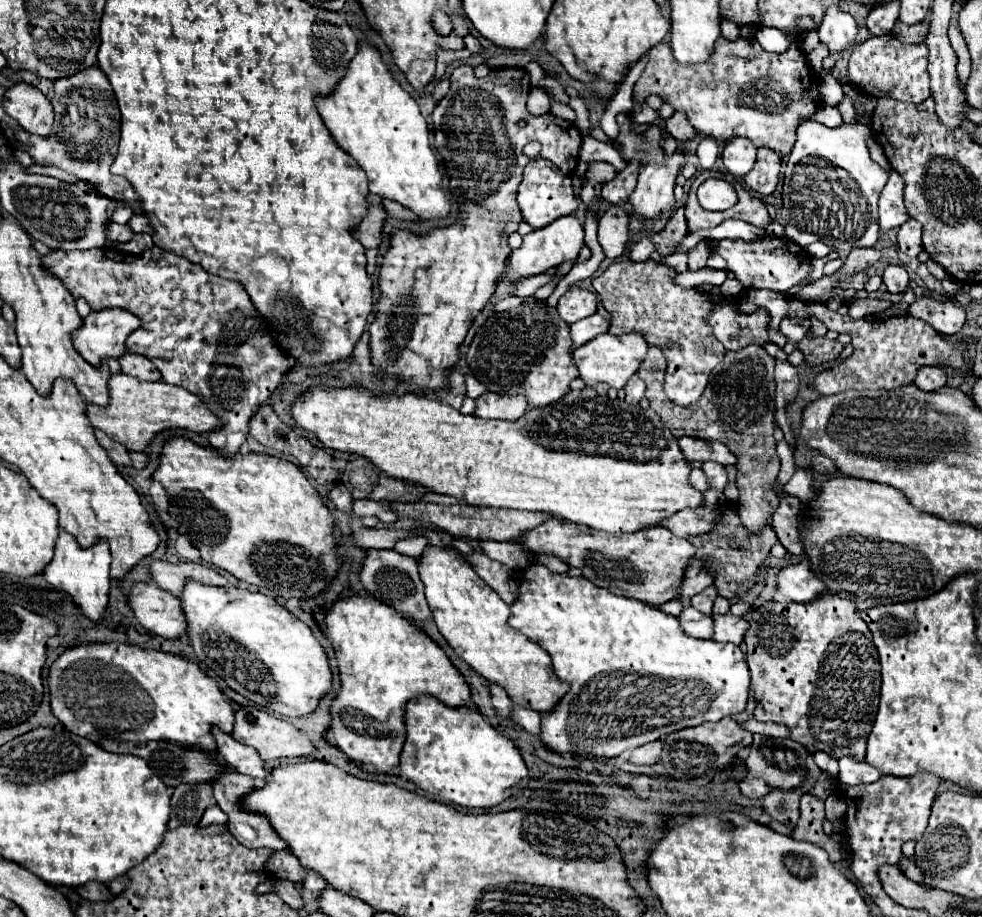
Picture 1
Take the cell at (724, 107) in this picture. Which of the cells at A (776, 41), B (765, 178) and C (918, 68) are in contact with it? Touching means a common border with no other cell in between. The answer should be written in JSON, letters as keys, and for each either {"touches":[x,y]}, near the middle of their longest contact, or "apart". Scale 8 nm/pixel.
{"A":{"touches":[771,51]},"B":{"touches":[771,150]},"C":"apart"}

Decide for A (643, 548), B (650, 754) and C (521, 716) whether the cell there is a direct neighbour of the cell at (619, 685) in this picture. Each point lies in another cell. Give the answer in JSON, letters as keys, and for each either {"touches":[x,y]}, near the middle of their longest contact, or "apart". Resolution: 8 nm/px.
{"A":{"touches":[618,594]},"B":{"touches":[645,743]},"C":{"touches":[540,724]}}

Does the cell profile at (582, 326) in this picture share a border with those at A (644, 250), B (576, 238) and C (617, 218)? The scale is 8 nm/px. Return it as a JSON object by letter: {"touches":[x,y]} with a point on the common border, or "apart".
{"A":"apart","B":"apart","C":"apart"}

